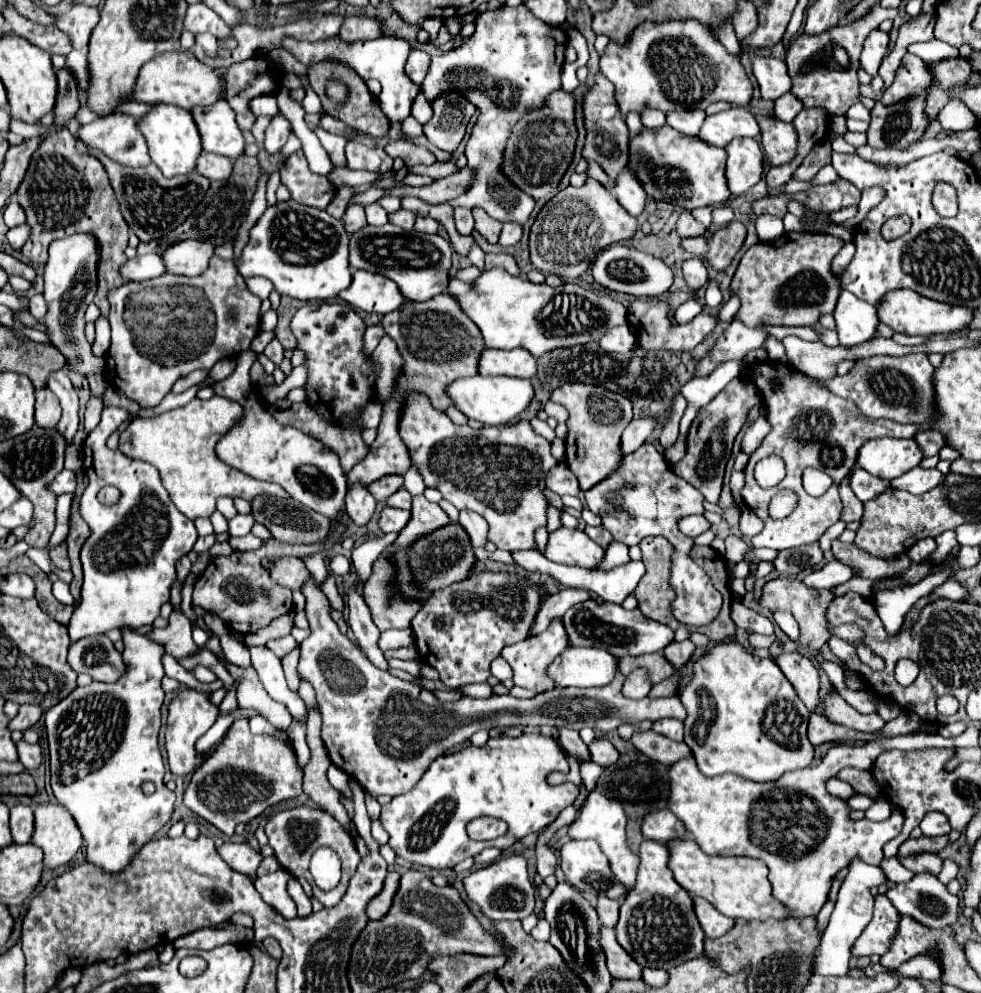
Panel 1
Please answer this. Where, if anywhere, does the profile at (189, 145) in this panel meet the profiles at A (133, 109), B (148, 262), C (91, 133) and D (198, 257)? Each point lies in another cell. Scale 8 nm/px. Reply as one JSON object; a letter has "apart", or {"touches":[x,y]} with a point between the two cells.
{"A":{"touches":[146,113]},"B":"apart","C":{"touches":[145,140]},"D":"apart"}

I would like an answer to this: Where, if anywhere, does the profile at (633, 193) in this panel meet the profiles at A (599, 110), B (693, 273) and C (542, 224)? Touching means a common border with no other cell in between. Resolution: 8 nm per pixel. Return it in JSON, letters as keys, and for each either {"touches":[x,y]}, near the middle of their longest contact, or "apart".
{"A":{"touches":[620,173]},"B":"apart","C":{"touches":[622,205]}}

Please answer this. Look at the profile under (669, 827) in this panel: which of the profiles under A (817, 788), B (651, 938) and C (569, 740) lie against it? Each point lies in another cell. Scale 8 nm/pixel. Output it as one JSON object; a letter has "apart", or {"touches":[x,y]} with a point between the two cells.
{"A":{"touches":[680,821]},"B":{"touches":[655,841]},"C":"apart"}

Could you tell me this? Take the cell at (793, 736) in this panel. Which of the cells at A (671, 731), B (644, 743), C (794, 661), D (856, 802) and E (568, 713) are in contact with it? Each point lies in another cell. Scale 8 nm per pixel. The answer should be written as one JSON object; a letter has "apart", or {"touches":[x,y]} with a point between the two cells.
{"A":{"touches":[683,730]},"B":{"touches":[688,747]},"C":{"touches":[792,686]},"D":"apart","E":{"touches":[684,706]}}

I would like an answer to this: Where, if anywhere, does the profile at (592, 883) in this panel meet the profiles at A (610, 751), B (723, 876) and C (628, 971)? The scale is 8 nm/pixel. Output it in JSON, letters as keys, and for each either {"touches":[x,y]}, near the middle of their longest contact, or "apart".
{"A":"apart","B":"apart","C":"apart"}

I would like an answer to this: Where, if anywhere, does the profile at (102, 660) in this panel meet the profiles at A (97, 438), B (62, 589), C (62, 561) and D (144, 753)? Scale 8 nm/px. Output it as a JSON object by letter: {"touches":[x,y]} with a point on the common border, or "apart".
{"A":{"touches":[88,636]},"B":"apart","C":"apart","D":{"touches":[119,677]}}

